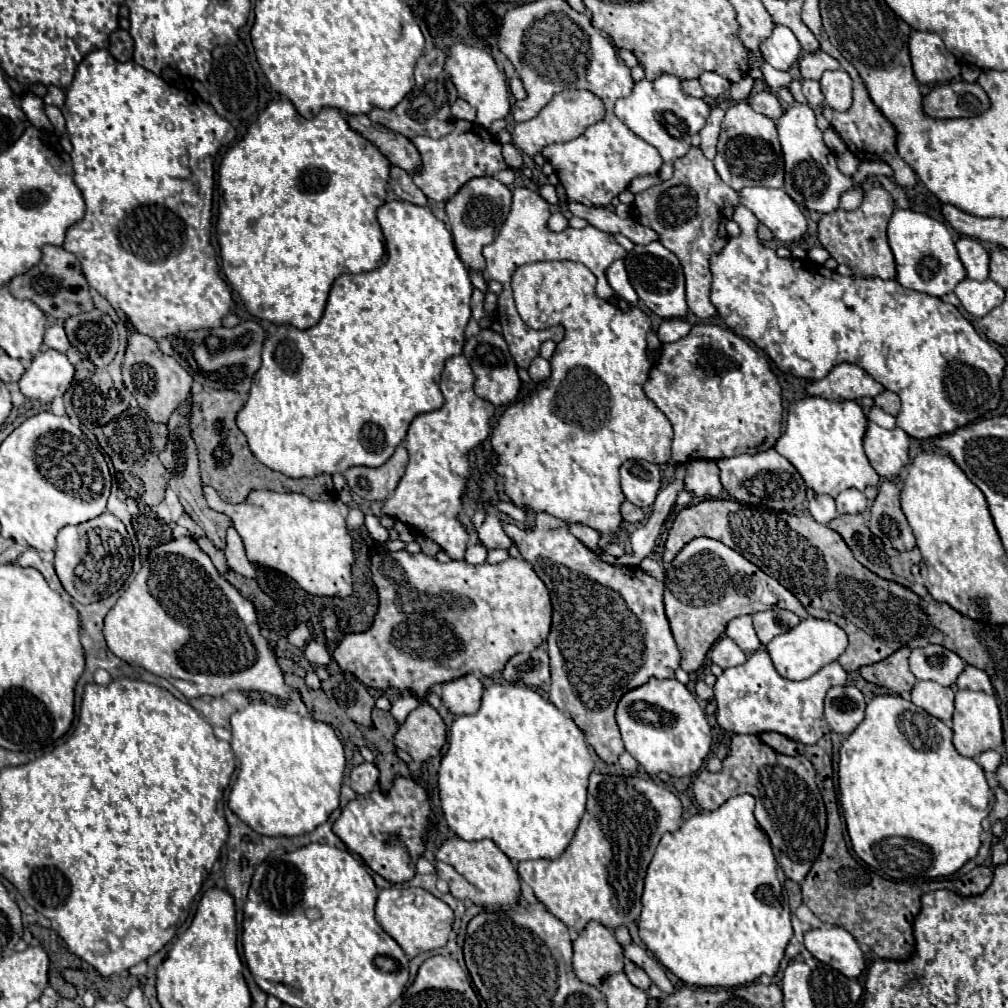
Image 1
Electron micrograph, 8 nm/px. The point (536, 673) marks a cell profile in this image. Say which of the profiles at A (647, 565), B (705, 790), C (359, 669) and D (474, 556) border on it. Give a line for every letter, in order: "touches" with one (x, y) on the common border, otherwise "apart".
A: apart
B: apart
C: touches (520, 652)
D: apart

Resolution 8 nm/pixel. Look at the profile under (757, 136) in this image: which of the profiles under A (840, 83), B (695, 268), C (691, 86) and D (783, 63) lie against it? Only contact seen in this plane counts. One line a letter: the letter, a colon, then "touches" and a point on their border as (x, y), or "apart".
A: apart
B: touches (721, 178)
C: apart
D: apart

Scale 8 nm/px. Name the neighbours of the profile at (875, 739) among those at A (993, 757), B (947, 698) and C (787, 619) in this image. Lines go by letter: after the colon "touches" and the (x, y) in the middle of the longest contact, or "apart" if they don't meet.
A: touches (981, 766)
B: touches (927, 712)
C: apart

